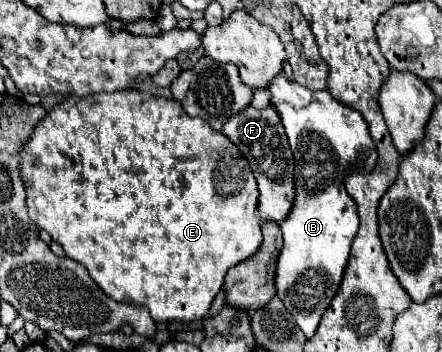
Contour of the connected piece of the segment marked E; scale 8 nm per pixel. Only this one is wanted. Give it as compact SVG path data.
M136 89L118 91L118 93L98 93L86 97L66 97L46 117L34 127L28 141L22 145L22 161L20 161L20 179L26 185L28 193L28 215L30 219L50 233L50 237L62 245L66 257L82 263L96 285L114 301L144 305L150 311L154 321L196 321L202 319L216 293L222 289L224 275L234 263L240 263L254 255L262 243L260 221L256 217L258 203L258 187L256 179L248 167L248 161L242 157L238 147L230 143L220 131L208 127L206 121L188 117L182 105L174 99L166 99L160 95L142 93Z

